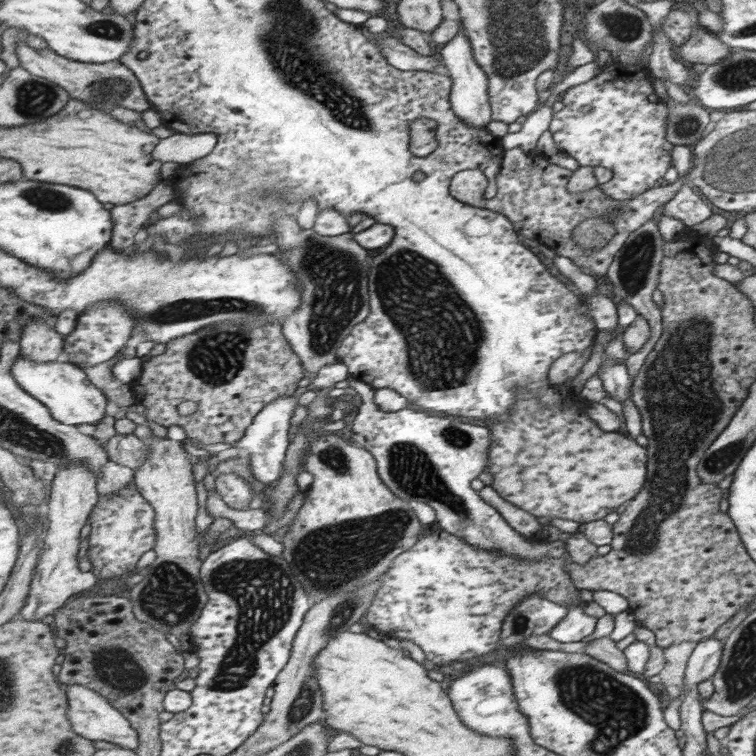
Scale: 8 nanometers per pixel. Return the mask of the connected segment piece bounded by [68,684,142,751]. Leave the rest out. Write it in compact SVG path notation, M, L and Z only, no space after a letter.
M69 686L69 716L76 732L90 740L105 740L138 751L141 746L139 730L133 727L131 720L106 696L88 688L88 686Z

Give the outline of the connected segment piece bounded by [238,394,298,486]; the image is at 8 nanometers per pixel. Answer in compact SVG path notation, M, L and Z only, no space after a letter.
M294 395L278 397L276 401L267 404L254 416L254 420L246 429L244 436L238 441L242 446L242 452L250 453L252 472L254 478L270 486L281 477L283 462L290 442L290 435L294 430L290 427L290 418L294 416L294 410L298 406L297 398Z

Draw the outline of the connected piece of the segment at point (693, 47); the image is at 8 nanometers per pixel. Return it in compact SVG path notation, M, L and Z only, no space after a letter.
M698 27L693 30L692 37L689 38L686 44L682 45L679 50L679 57L682 60L687 60L693 64L714 64L716 61L723 59L726 55L733 53L734 48L720 42L714 34L707 32L704 27Z

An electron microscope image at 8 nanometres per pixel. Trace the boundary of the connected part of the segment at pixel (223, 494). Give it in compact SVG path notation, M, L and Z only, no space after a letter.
M238 473L221 474L215 478L215 486L218 496L236 510L250 509L250 501L253 498L252 484L239 476Z

